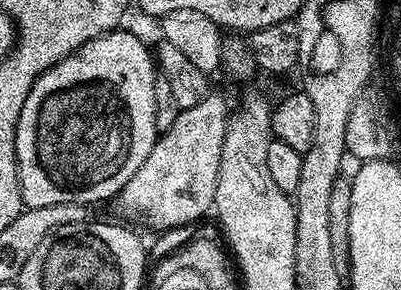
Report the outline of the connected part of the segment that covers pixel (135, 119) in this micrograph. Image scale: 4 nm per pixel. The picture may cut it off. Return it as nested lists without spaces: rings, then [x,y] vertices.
[[[113,31],[103,33],[102,36],[87,41],[77,53],[71,53],[66,59],[59,61],[54,67],[41,75],[30,87],[30,95],[26,95],[26,103],[22,103],[22,115],[18,115],[16,124],[16,158],[18,159],[18,175],[22,187],[22,199],[29,209],[34,207],[50,207],[50,203],[78,203],[79,205],[95,206],[95,201],[111,202],[116,194],[126,187],[130,175],[142,167],[146,155],[154,147],[157,139],[156,124],[154,123],[154,79],[158,72],[154,64],[153,54],[132,33],[120,33]]]

